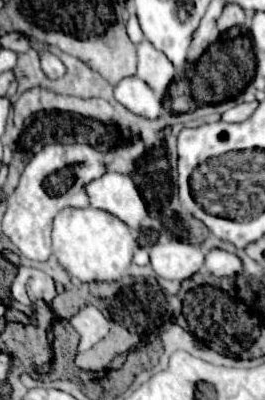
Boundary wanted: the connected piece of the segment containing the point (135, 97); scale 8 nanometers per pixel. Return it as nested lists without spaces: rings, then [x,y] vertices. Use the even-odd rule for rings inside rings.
[[[127,76],[123,78],[115,88],[115,100],[121,102],[127,110],[147,116],[147,118],[157,118],[161,114],[161,100],[159,96],[143,82],[139,76]]]

